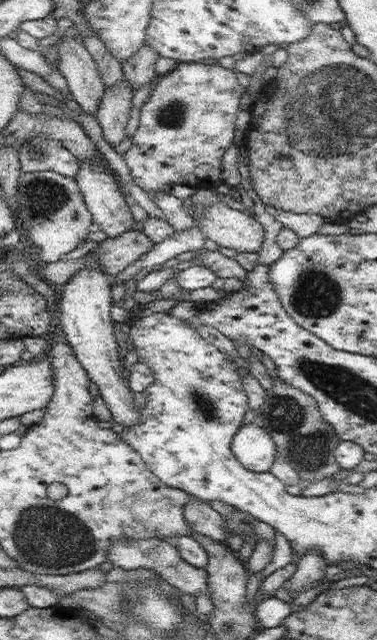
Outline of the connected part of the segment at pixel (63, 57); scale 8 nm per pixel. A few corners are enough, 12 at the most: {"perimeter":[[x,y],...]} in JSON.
{"perimeter":[[86,45],[58,46],[73,98],[96,116],[105,86]]}

